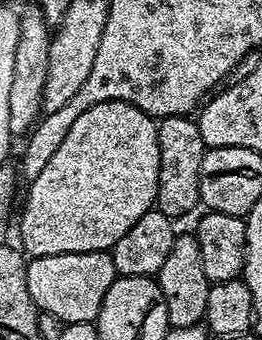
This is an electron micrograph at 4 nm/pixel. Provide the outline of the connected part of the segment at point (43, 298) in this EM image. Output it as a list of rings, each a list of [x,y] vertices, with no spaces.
[[[104,250],[29,258],[25,271],[27,292],[37,305],[38,311],[51,312],[51,316],[59,316],[59,320],[66,324],[96,323],[97,313],[103,304],[103,296],[107,296],[107,288],[111,288],[111,284],[119,276],[112,253]]]

